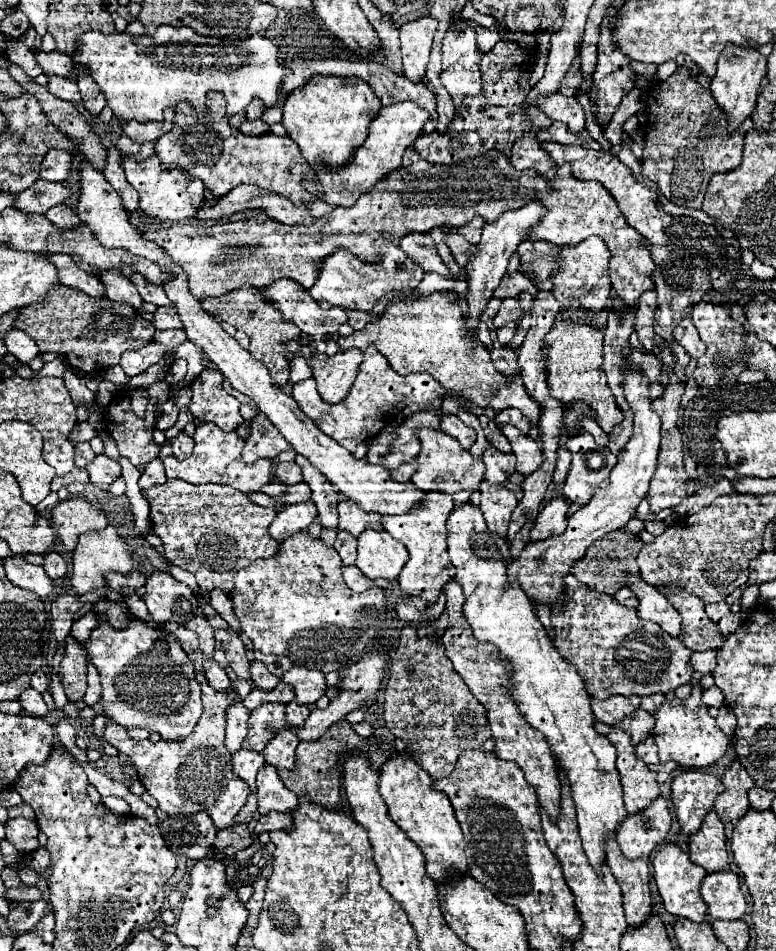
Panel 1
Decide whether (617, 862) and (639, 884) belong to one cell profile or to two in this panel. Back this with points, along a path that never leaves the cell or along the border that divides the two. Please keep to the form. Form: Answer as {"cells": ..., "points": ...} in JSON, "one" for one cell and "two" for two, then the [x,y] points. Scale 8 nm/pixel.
{"cells":"one","points":[[631,869]]}

